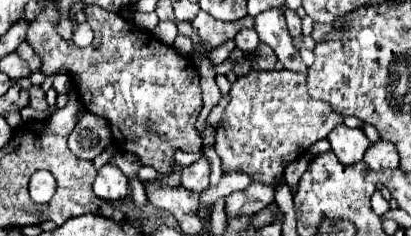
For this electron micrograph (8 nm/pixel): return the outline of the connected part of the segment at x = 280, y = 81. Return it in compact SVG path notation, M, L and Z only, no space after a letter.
M250 71L248 77L242 77L232 83L230 103L224 109L220 119L218 135L216 135L216 153L222 159L222 171L232 173L240 171L252 177L256 183L274 185L282 175L286 165L300 159L302 153L332 131L332 127L342 123L342 115L332 111L332 107L324 101L316 101L308 95L306 75L294 71Z

